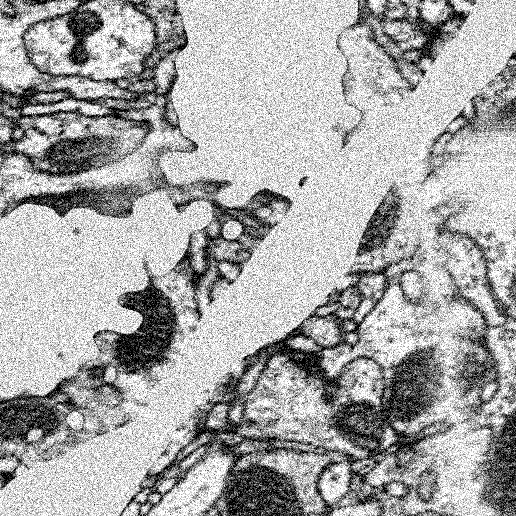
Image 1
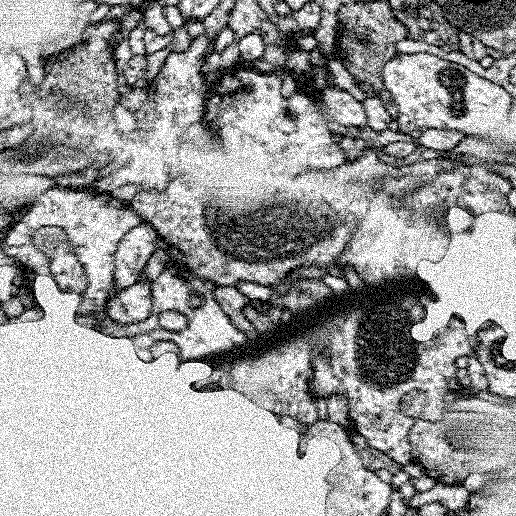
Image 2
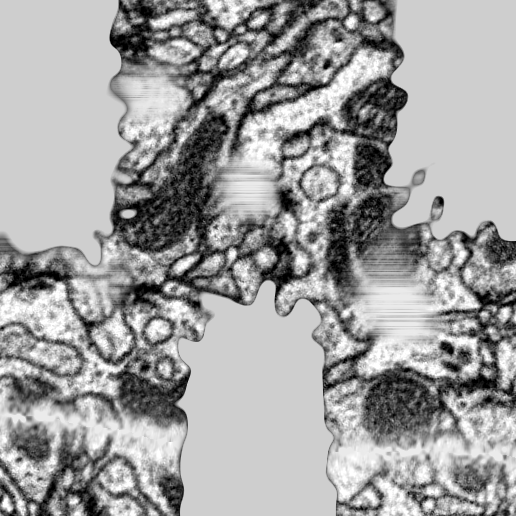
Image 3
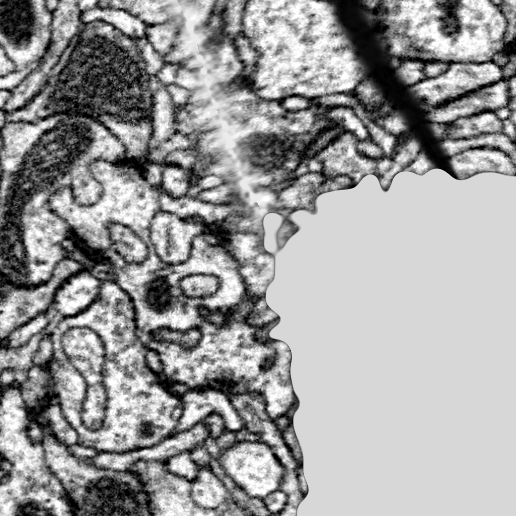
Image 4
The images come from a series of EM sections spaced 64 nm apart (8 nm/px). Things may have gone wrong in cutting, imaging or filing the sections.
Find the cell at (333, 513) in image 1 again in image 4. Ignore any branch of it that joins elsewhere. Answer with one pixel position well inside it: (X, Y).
(253, 466)

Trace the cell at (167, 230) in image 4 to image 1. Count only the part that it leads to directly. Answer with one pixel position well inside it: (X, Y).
(464, 323)

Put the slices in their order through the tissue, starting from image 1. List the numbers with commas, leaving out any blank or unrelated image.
1, 2, 3, 4

